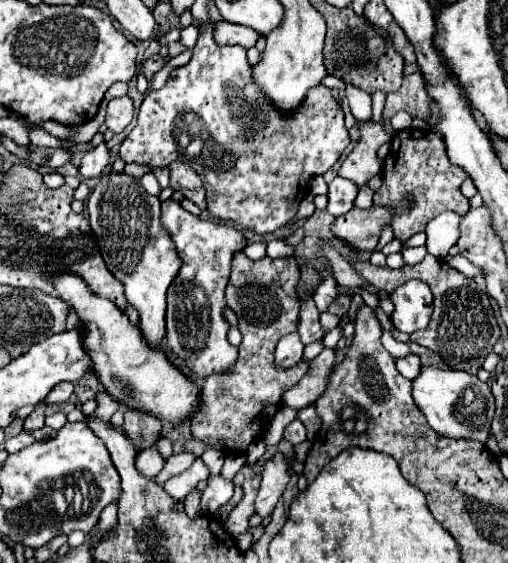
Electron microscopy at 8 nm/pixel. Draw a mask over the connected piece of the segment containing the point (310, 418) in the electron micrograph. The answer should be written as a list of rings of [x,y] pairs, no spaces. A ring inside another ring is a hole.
[[[311,404],[311,406],[307,406],[307,408],[301,408],[301,410],[297,412],[297,418],[299,418],[299,420],[305,424],[305,428],[307,428],[307,440],[313,442],[315,434],[317,434],[319,428],[321,428],[321,420],[319,420],[319,414],[317,414],[315,406]]]

